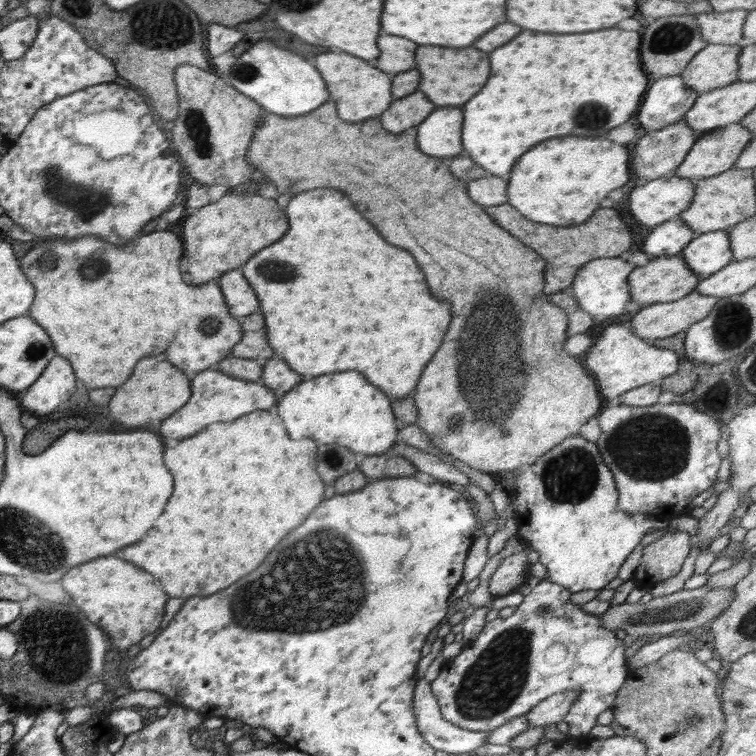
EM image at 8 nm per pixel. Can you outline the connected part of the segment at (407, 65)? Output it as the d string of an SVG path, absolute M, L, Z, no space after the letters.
M380 36L378 46L382 54L376 60L372 60L370 66L376 66L388 74L398 74L416 68L414 62L414 54L418 48L416 42L398 36Z

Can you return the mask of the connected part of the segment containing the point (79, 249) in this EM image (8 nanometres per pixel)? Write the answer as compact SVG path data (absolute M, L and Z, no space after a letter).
M152 232L139 235L126 246L112 246L98 238L80 238L74 242L60 242L50 238L30 249L22 258L22 270L30 274L30 282L38 286L38 302L30 317L50 330L54 350L68 358L78 380L88 388L106 388L124 384L138 358L166 354L168 362L186 374L196 374L229 356L230 350L242 338L241 320L229 313L228 305L218 282L204 286L190 286L180 282L178 270L183 243L172 232Z

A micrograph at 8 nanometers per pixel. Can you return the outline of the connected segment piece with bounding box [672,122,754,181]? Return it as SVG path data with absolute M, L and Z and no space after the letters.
M739 122L718 127L694 142L682 164L672 174L696 181L732 169L753 137L754 134Z

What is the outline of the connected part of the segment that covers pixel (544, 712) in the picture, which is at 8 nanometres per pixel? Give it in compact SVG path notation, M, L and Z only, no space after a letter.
M570 689L542 700L526 714L529 726L546 726L562 721L576 698L578 698L578 689Z

